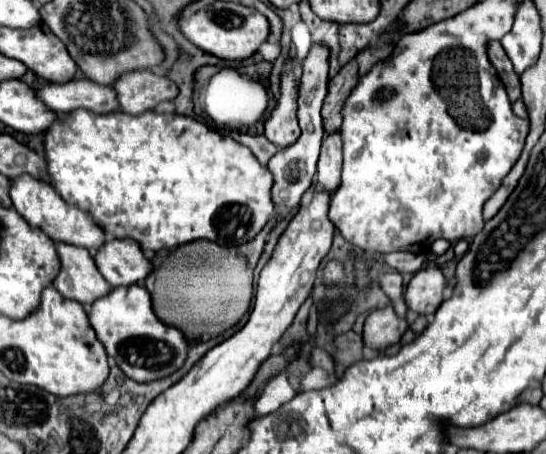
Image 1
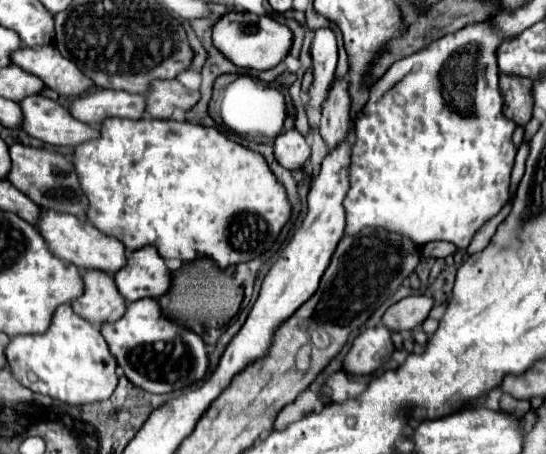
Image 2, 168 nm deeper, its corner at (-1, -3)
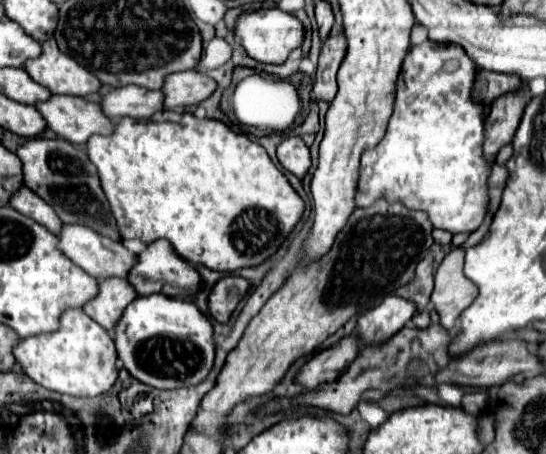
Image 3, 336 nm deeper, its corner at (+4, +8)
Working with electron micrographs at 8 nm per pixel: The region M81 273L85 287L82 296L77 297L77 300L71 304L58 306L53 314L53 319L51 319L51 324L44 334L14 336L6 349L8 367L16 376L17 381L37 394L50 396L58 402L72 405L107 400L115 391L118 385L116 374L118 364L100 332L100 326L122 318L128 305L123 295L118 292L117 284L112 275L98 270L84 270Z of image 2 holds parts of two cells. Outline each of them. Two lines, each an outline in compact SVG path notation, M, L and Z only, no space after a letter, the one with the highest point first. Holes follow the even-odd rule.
M84 270L81 273L85 291L70 304L74 312L98 327L122 318L128 302L118 292L112 275L98 270Z
M70 304L56 308L44 334L11 338L6 358L10 371L23 386L64 404L80 405L107 400L118 385L117 360L111 354L100 327L78 316Z

